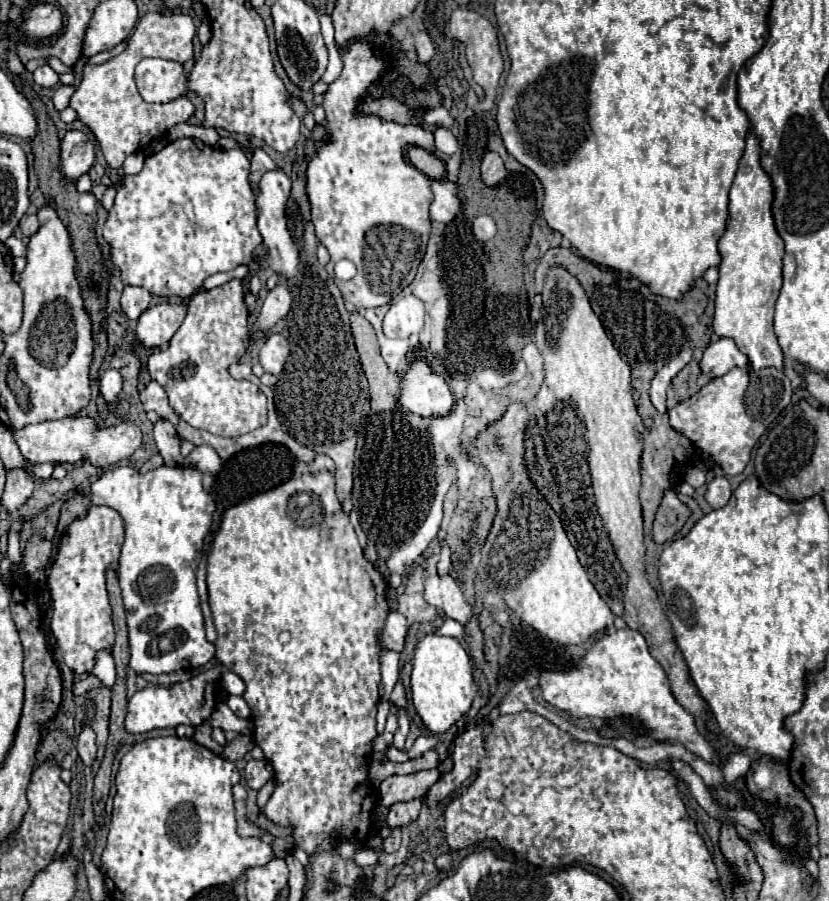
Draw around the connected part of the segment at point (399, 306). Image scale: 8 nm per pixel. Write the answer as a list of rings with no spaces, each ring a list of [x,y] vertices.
[[[403,296],[393,302],[383,318],[383,334],[387,338],[409,338],[423,328],[423,302],[415,296]]]

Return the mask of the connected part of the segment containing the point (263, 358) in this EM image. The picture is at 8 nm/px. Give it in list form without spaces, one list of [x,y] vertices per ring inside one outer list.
[[[269,334],[259,350],[259,364],[269,374],[281,374],[283,364],[289,356],[289,342],[283,334]]]

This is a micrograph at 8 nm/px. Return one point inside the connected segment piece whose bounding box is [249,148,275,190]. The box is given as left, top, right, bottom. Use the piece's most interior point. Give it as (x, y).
(261, 162)

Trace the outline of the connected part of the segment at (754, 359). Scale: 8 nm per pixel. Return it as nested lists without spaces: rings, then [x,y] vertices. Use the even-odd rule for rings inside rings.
[[[749,134],[745,154],[729,192],[729,218],[723,236],[719,238],[719,280],[715,296],[713,332],[733,338],[741,352],[749,358],[749,370],[777,368],[783,370],[783,352],[773,332],[773,306],[781,290],[781,260],[785,244],[773,228],[771,216],[773,186],[759,164],[759,140]]]

